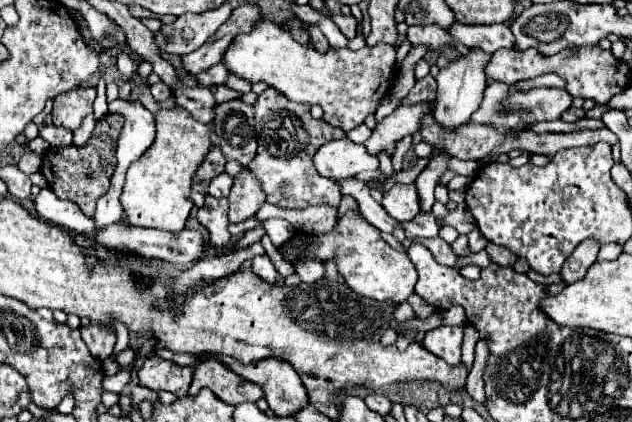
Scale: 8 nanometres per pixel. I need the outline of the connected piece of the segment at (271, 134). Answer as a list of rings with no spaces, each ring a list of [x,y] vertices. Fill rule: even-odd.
[[[267,88],[255,102],[255,132],[259,148],[249,170],[259,176],[267,202],[281,208],[305,208],[309,204],[339,206],[339,186],[335,186],[333,180],[319,176],[313,166],[313,154],[319,144],[343,138],[343,130],[331,128],[325,120],[315,120],[309,114],[309,106],[291,102],[281,92],[275,92],[275,88]]]

